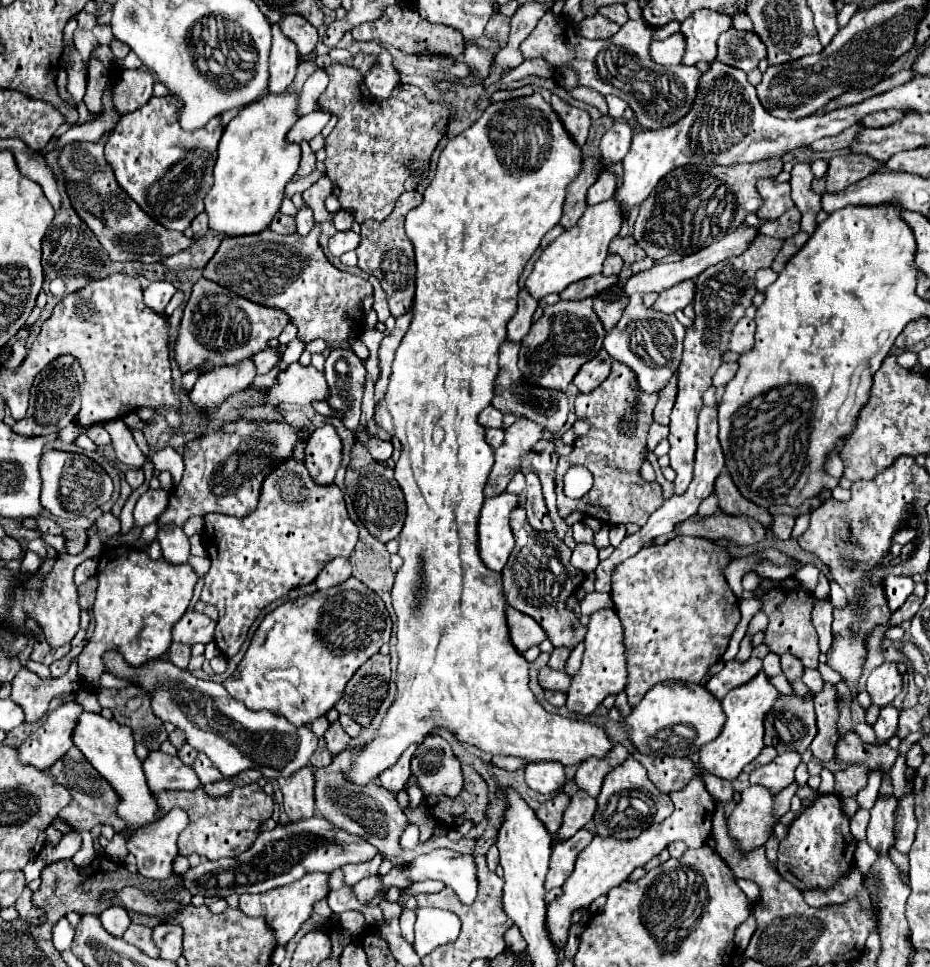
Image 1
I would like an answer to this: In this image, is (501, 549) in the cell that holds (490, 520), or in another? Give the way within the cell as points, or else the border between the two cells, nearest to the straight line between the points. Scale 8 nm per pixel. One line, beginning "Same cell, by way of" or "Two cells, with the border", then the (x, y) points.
Same cell, by way of (500, 550)

